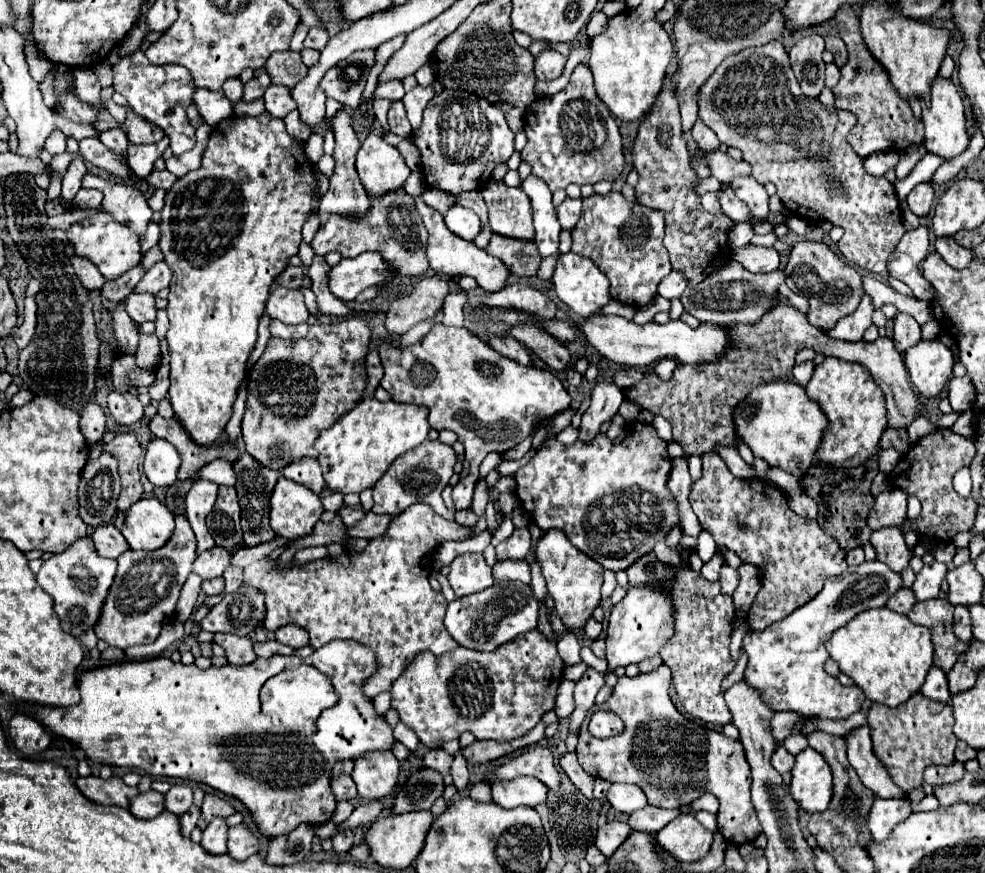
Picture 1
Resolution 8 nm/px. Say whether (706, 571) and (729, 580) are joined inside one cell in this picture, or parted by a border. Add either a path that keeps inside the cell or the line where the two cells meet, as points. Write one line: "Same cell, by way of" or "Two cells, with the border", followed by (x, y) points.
Two cells, with the border (719, 581), (719, 578), (721, 577), (721, 566), (723, 566), (722, 559)

